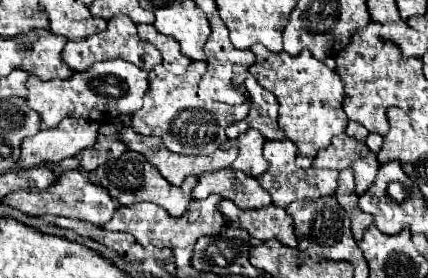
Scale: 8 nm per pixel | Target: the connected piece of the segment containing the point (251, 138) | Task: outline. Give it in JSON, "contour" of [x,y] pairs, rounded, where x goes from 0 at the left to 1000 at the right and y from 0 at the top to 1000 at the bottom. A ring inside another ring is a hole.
{"contour":[[[579,464],[565,486],[556,486],[542,507],[542,522],[551,522],[561,536],[561,550],[556,550],[551,579],[537,601],[561,608],[575,629],[607,637],[631,601],[626,579],[617,572],[617,550],[612,550],[617,514],[621,514],[621,500],[598,464]]]}

